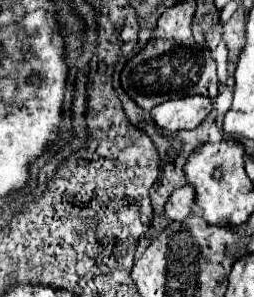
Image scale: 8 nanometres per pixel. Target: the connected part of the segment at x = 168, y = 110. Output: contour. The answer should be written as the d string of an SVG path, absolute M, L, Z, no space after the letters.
M190 95L174 101L164 101L150 111L152 121L168 131L196 129L212 109L212 101L202 95Z

